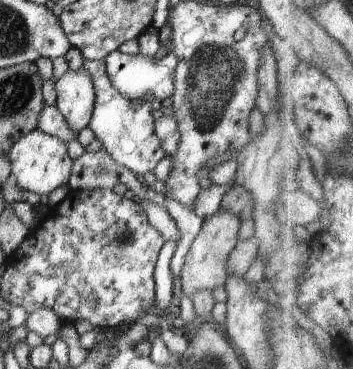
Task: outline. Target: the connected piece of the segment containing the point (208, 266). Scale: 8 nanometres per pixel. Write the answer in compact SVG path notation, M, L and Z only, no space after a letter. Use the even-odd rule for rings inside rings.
M218 209L214 215L203 220L203 226L200 233L196 235L188 253L185 257L184 265L182 266L180 279L182 282L181 293L189 298L204 289L213 290L215 287L225 285L226 261L228 255L234 246L238 243L238 229L240 229L241 220L224 209Z

